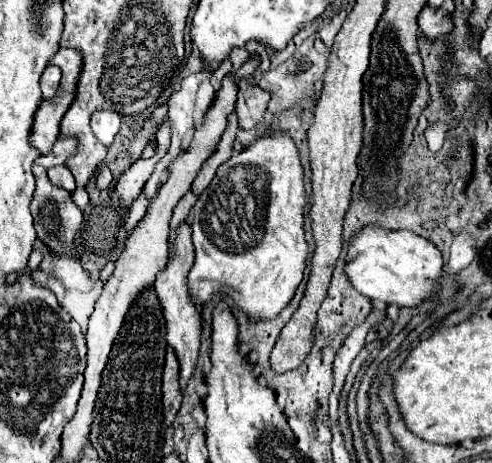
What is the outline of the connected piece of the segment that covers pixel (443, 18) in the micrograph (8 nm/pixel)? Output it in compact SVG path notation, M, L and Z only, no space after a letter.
M425 6L423 12L419 14L419 28L431 42L435 42L437 38L449 38L449 34L453 32L451 14L445 8L433 10Z

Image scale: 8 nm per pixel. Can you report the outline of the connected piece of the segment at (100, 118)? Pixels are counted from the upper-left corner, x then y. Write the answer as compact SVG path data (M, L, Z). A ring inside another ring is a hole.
M99 110L91 116L91 130L103 146L111 146L121 128L121 116L111 110Z

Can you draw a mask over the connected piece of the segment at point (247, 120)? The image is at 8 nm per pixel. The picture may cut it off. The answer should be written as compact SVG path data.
M243 80L239 84L239 100L235 106L235 112L239 116L239 126L243 130L255 128L263 120L267 102L269 102L269 94L263 88Z

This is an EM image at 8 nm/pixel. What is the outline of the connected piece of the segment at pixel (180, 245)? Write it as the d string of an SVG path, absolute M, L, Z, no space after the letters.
M183 220L177 226L177 234L173 240L173 258L167 262L163 272L159 272L159 278L155 280L155 292L159 296L159 302L163 306L165 322L167 322L167 342L175 350L175 356L179 360L181 372L179 372L179 384L181 392L185 392L187 382L191 380L195 366L197 366L197 356L201 348L201 314L199 308L191 302L187 294L187 272L193 266L193 244L191 244L191 224L189 220Z

